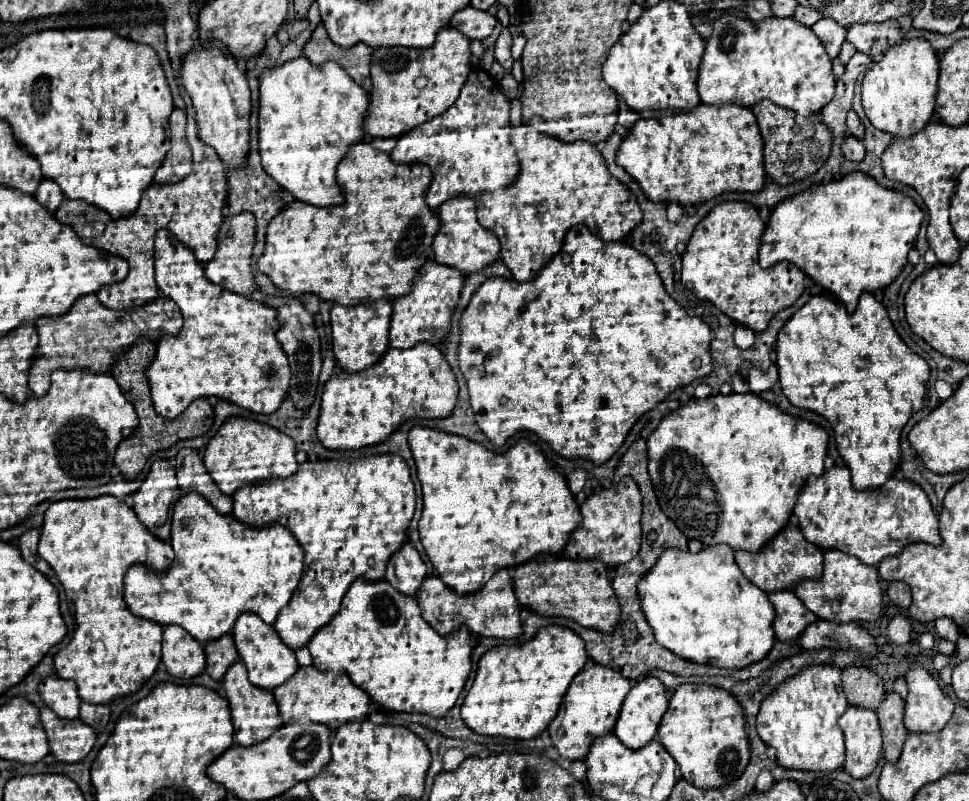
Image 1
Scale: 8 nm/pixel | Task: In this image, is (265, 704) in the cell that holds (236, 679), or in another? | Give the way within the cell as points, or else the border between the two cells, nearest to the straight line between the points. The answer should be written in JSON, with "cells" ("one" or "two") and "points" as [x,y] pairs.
{"cells":"one","points":[[248,696]]}

